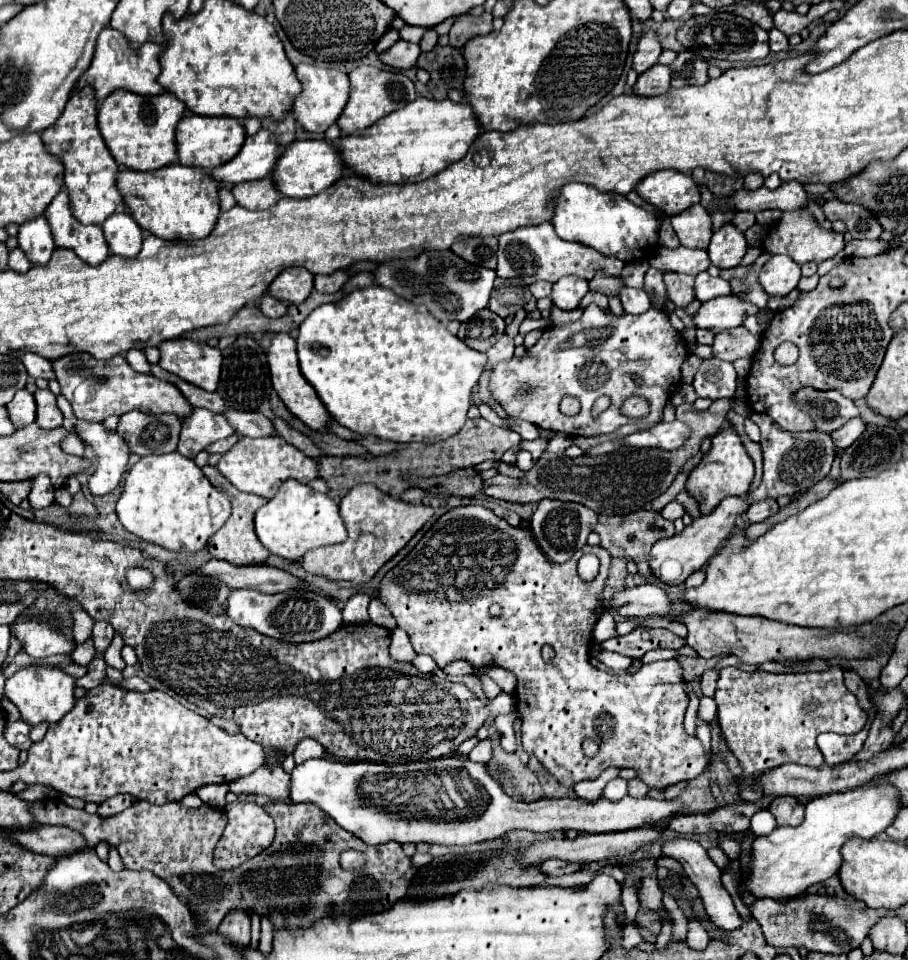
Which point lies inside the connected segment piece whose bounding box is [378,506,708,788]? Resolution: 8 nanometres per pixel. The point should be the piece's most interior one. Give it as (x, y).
(440, 593)

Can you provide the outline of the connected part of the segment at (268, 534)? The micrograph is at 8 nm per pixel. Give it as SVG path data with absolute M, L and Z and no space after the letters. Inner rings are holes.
M286 480L274 498L270 498L254 516L256 536L268 548L286 560L300 560L308 550L316 546L338 544L346 540L346 526L338 514L338 504L322 492L312 490L308 484L298 480Z

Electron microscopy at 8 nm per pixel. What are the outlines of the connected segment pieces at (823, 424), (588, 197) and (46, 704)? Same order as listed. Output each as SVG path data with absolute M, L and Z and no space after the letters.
M800 388L792 400L796 400L800 412L808 412L808 416L812 416L816 430L828 434L846 424L852 416L860 414L854 402L836 390L820 392L814 388Z
M582 182L566 184L560 190L552 224L560 238L592 246L600 250L600 254L614 256L624 262L644 256L658 244L658 218L652 212L636 206L622 194L600 192L598 188Z
M32 664L32 666L24 666L18 672L14 672L4 686L4 696L20 710L22 718L34 726L38 722L60 722L62 716L66 716L74 704L74 688L76 688L76 678L70 676L68 672L64 672L60 666L52 666L52 664Z

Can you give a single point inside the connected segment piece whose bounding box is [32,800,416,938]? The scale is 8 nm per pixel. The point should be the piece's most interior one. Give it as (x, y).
(297, 881)

